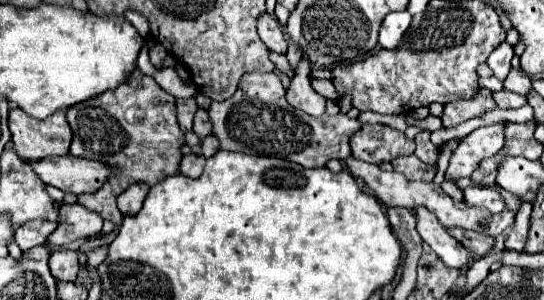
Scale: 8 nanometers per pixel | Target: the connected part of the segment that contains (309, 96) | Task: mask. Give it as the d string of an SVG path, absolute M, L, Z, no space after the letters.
M301 60L297 74L291 80L291 86L287 88L287 102L303 112L307 112L309 116L323 116L325 114L325 106L327 106L327 98L317 94L315 90L311 90L311 82L309 82L309 60Z

